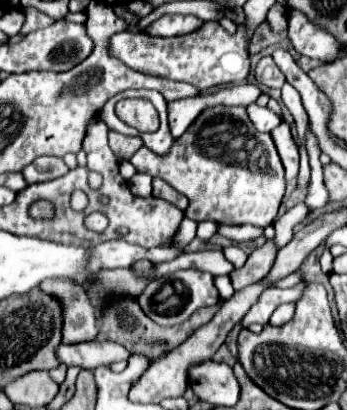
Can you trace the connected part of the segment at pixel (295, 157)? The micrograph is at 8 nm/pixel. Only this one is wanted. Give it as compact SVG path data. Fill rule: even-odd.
M283 120L275 130L271 130L271 138L277 146L277 152L281 156L281 162L285 166L285 178L293 180L299 172L299 150L297 144L289 132L289 124Z

